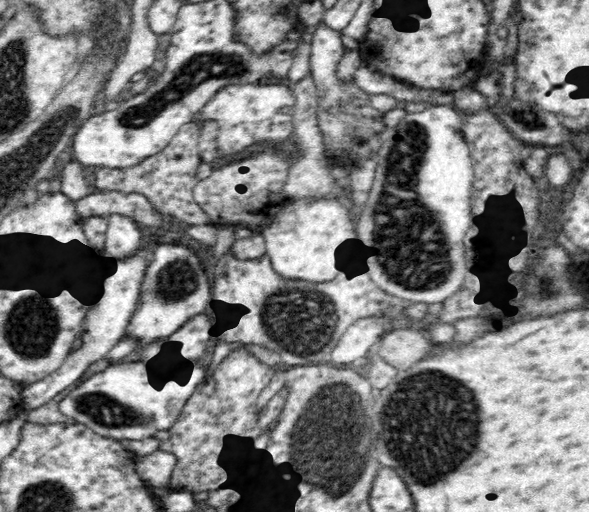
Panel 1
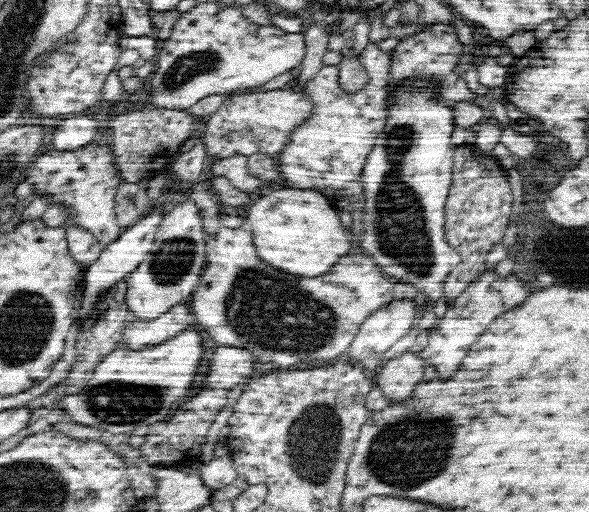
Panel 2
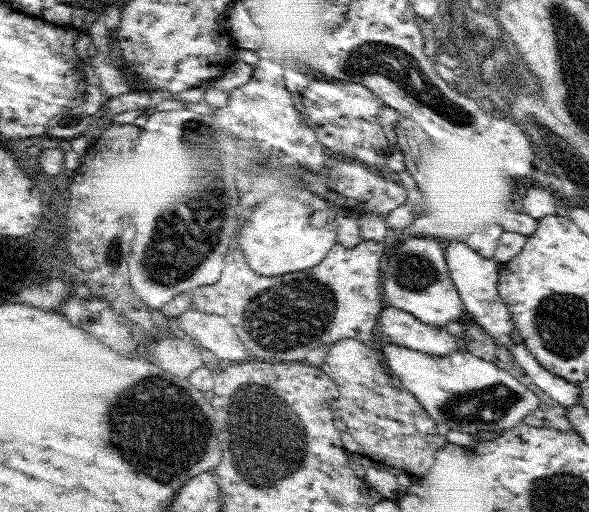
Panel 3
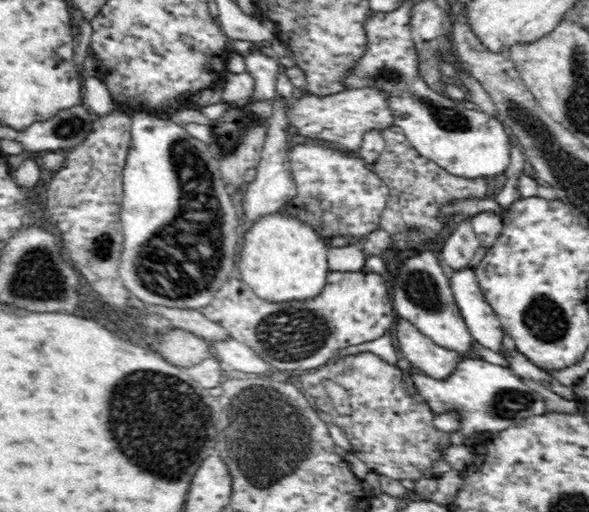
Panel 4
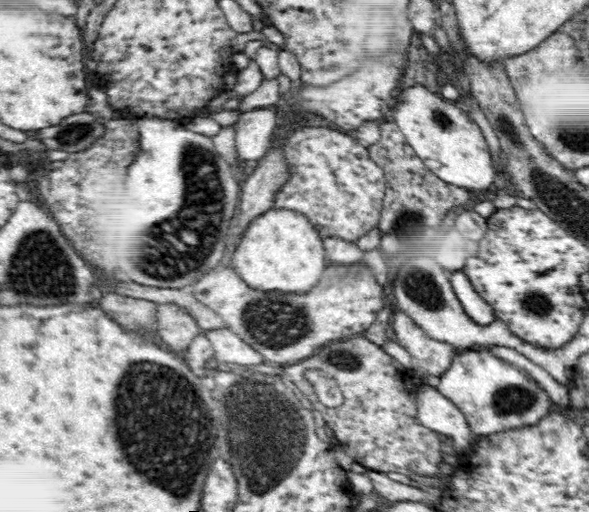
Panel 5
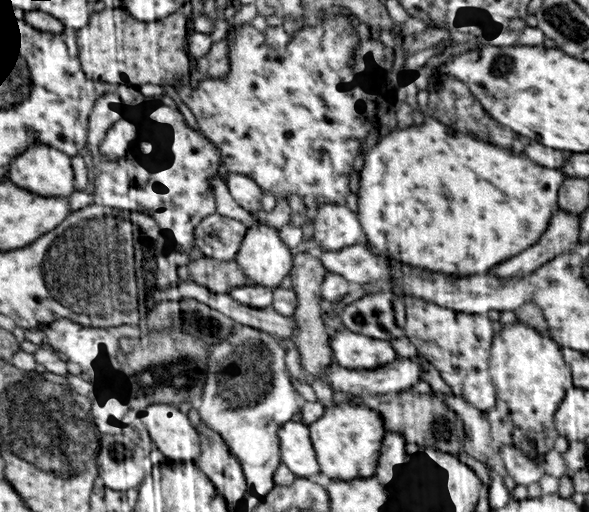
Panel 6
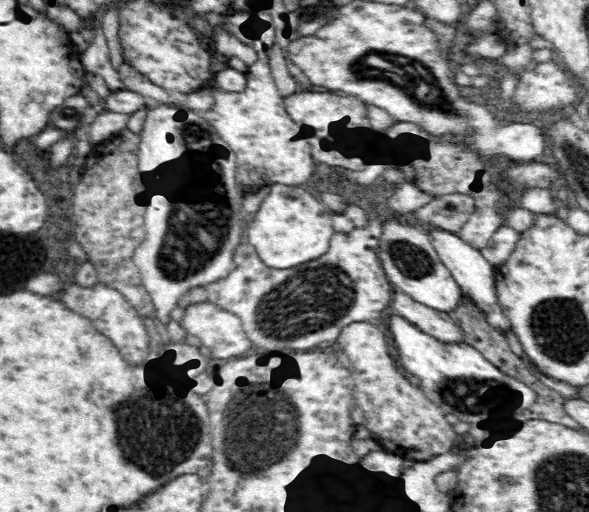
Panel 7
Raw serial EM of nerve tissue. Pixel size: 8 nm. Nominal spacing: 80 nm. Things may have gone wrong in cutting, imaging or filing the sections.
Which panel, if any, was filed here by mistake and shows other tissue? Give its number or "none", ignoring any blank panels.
6

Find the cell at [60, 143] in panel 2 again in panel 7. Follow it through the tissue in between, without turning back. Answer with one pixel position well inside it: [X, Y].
[377, 53]

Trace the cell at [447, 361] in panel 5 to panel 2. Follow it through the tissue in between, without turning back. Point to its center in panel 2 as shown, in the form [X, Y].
[138, 335]

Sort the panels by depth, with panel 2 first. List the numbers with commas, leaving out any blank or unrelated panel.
2, 7, 3, 1, 4, 5

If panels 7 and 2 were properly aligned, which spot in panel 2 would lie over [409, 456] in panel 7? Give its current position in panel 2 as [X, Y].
[189, 466]

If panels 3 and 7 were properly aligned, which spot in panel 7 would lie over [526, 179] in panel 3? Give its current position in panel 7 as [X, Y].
[520, 171]

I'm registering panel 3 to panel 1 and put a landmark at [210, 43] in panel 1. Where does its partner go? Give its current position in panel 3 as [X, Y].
[377, 35]

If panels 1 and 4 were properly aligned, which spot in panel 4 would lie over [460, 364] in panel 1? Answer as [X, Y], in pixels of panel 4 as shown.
[127, 362]

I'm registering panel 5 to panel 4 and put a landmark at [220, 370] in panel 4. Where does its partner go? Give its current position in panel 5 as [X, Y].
[212, 360]

